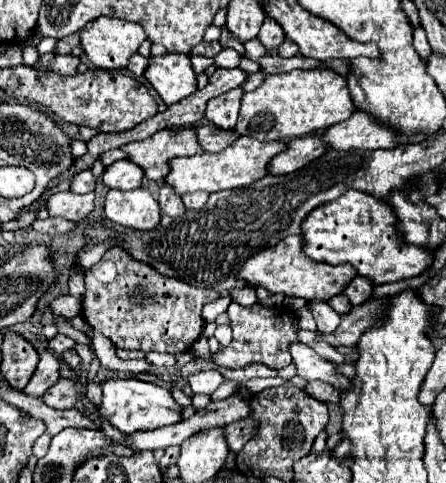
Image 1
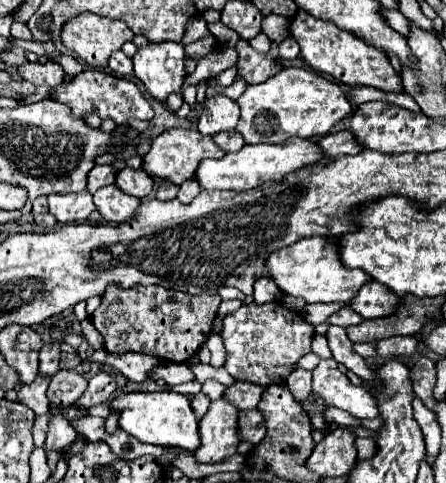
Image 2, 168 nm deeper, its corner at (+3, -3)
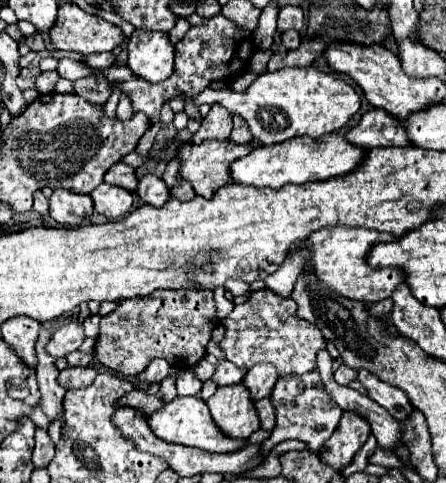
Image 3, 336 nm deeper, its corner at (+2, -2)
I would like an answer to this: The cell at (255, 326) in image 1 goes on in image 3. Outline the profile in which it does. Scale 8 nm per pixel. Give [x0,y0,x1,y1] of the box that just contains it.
[219,288,325,374]

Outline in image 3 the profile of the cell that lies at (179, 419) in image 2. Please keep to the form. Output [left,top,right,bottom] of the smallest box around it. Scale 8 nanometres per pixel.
[147,398,245,452]

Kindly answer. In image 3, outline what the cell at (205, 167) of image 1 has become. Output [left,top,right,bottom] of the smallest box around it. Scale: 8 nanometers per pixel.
[231,134,363,188]

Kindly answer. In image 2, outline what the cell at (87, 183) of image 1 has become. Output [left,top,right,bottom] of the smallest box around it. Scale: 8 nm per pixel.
[88,165,116,193]

